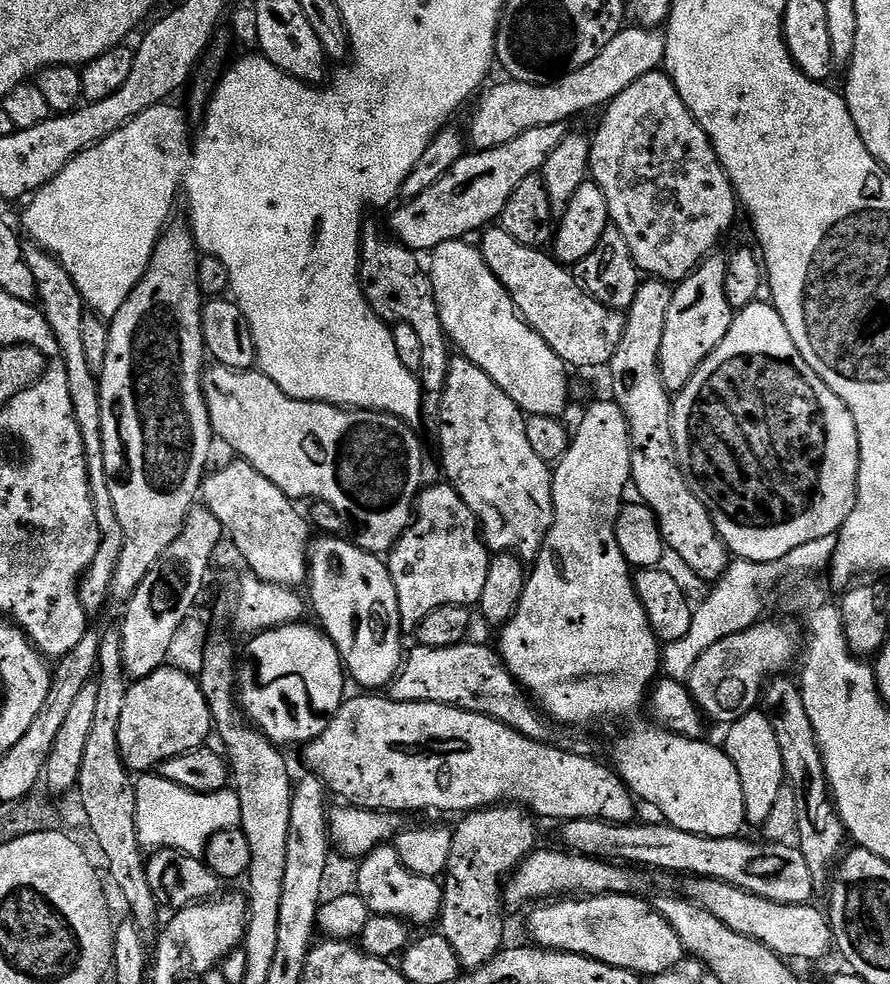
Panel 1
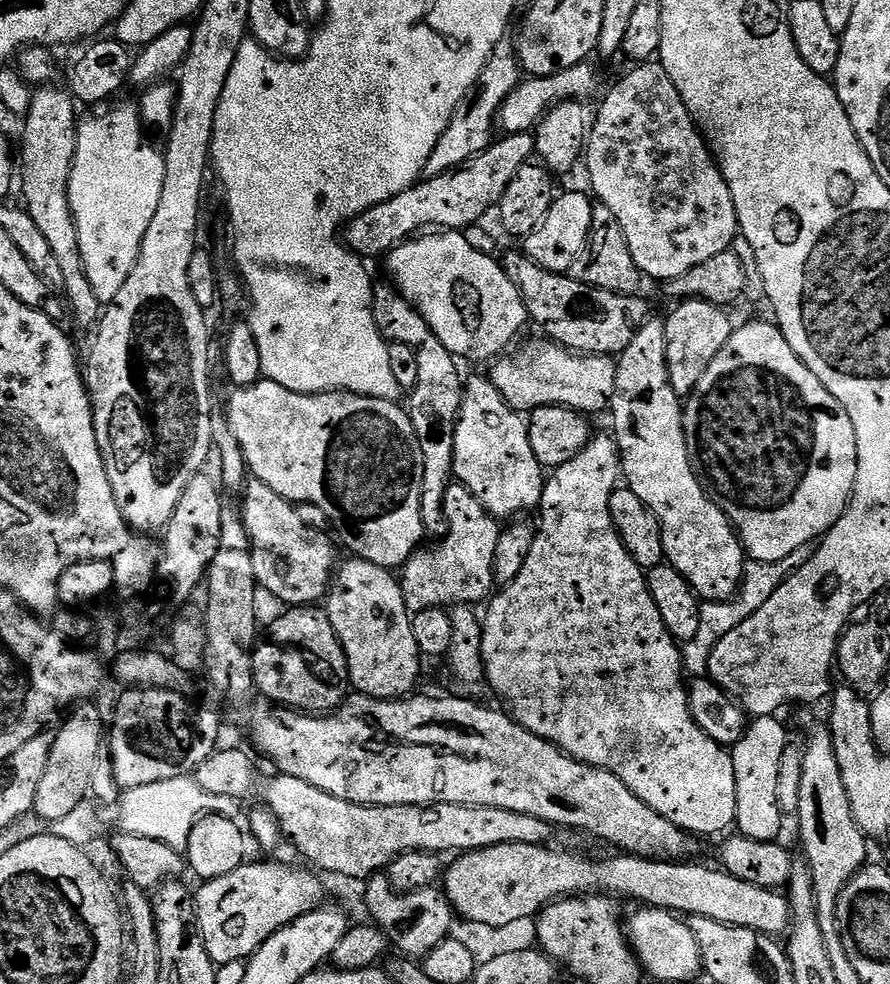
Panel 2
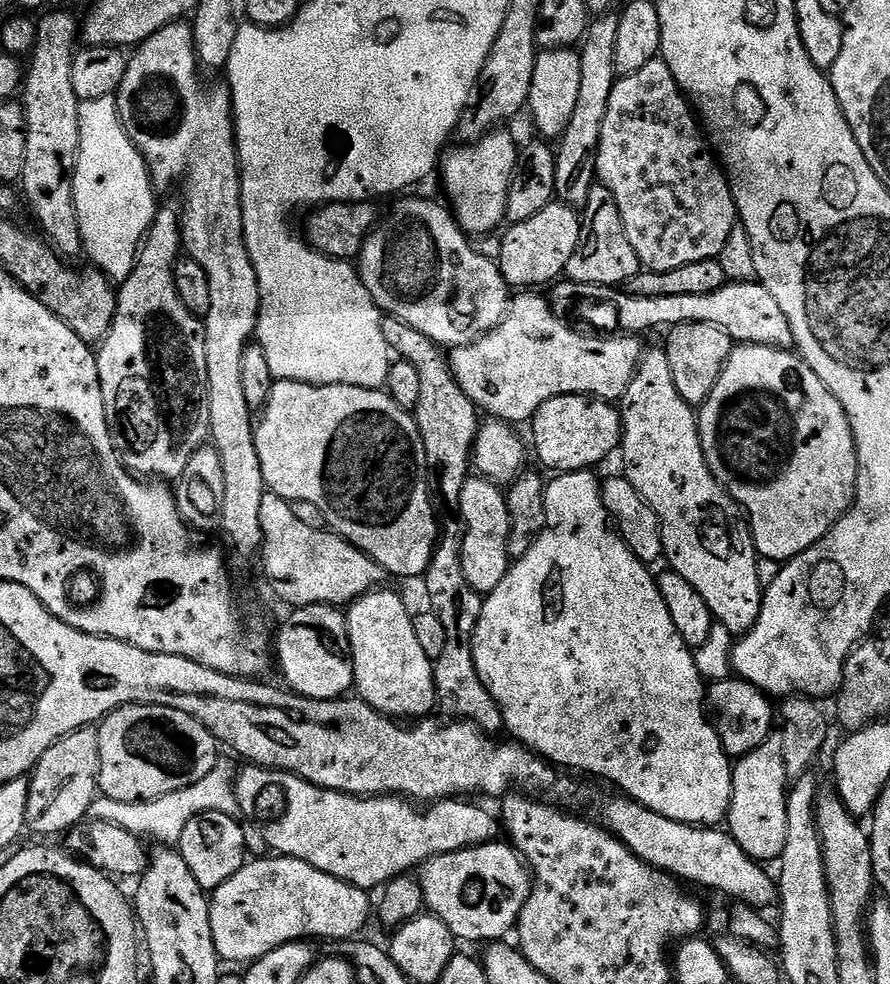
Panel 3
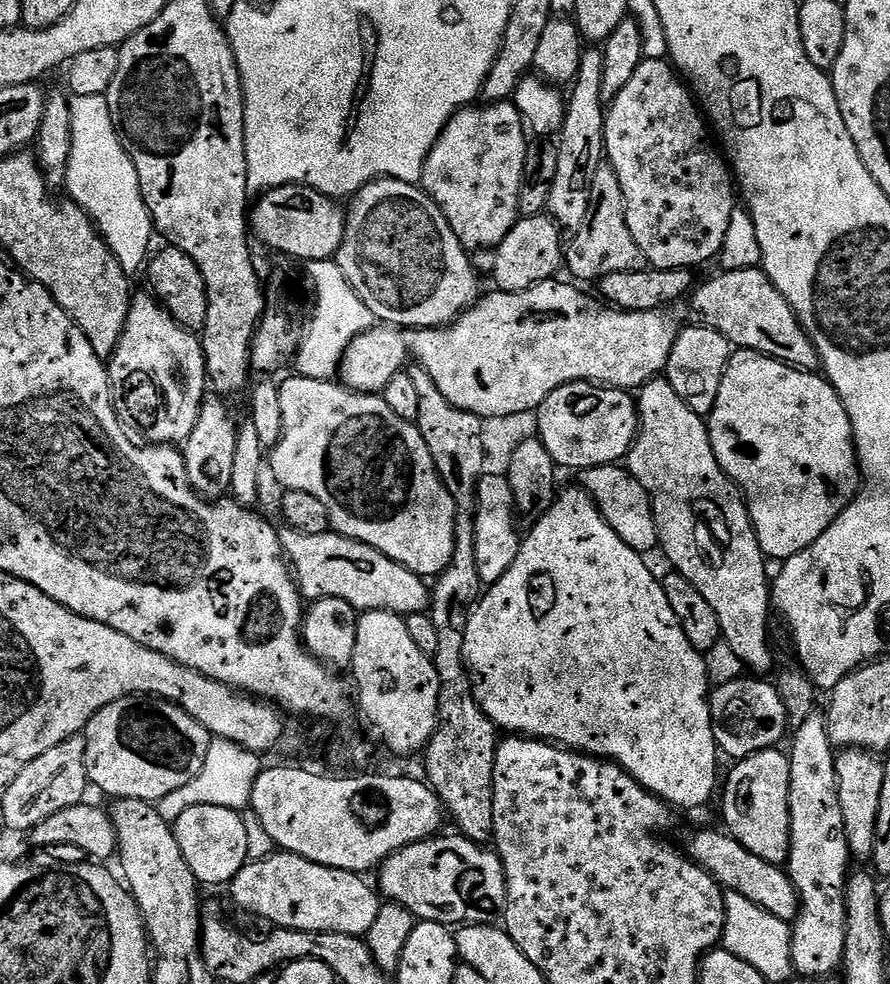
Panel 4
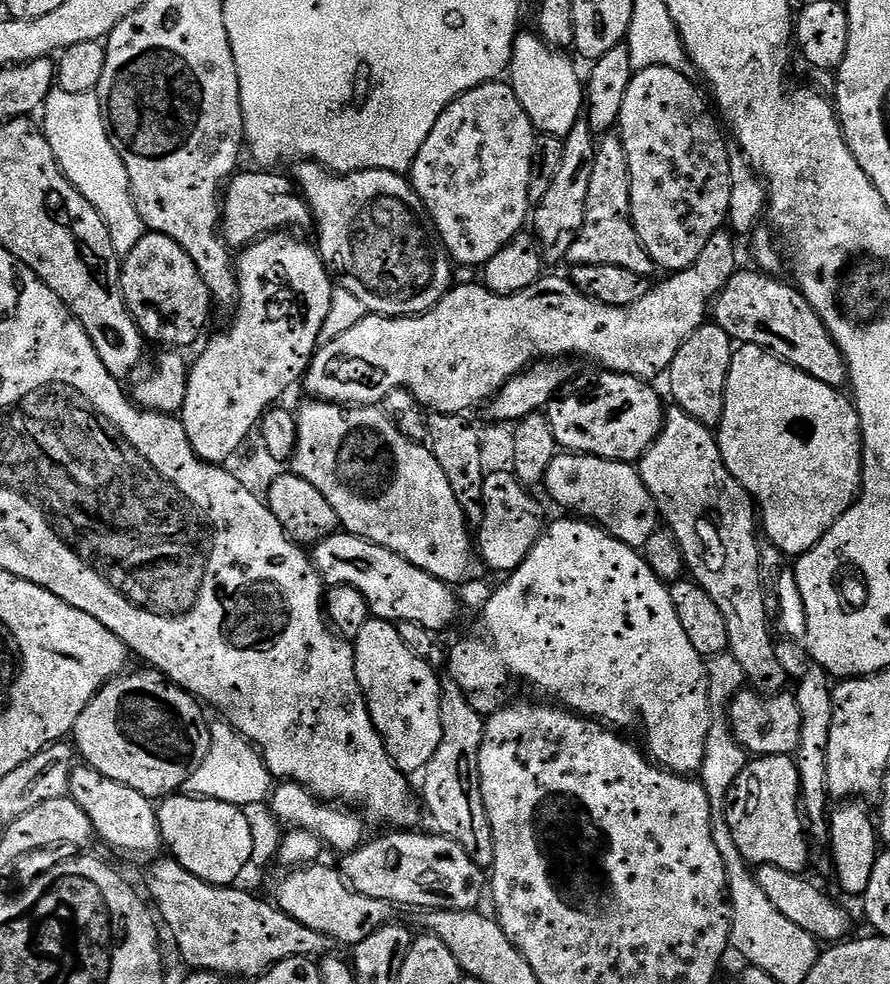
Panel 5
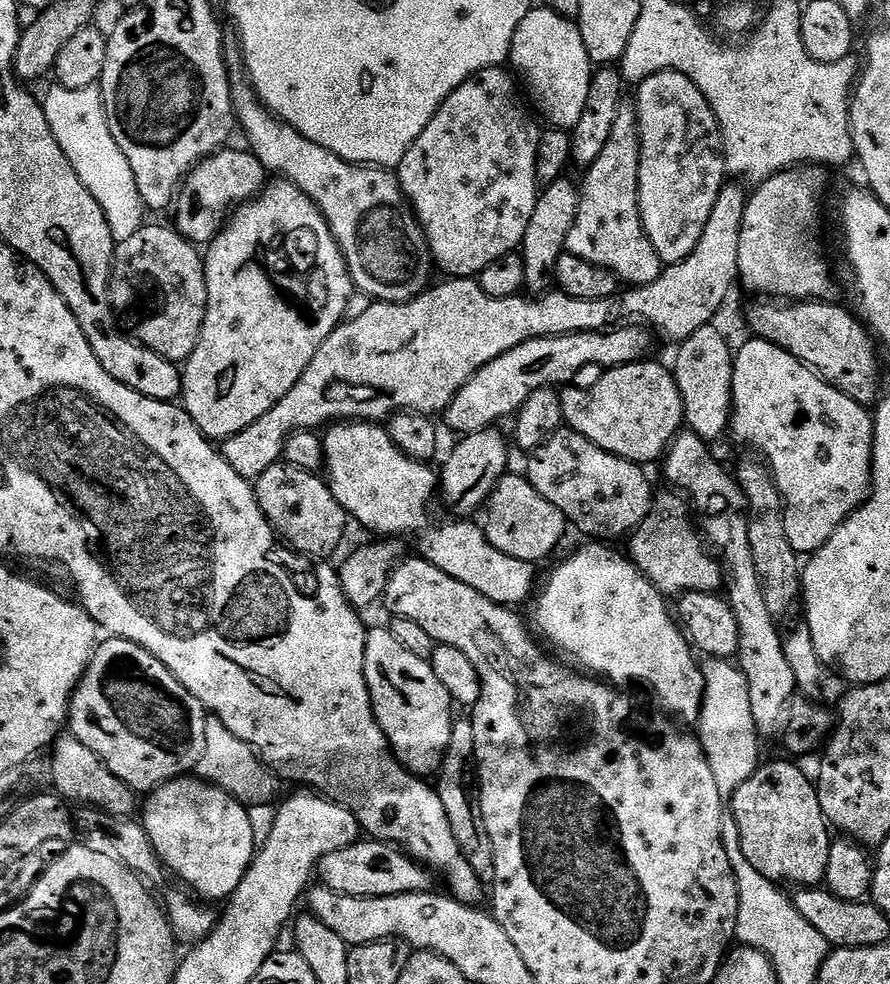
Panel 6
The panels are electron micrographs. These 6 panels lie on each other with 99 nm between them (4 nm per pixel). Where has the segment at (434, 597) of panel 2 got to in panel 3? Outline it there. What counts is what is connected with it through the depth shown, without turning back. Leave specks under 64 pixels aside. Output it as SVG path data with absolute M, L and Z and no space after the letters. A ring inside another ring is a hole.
M472 474L461 483L459 519L462 521L464 541L460 551L460 561L466 582L476 592L487 594L493 592L502 582L510 567L508 536L512 532L512 516L508 513L508 498L501 485L486 476Z

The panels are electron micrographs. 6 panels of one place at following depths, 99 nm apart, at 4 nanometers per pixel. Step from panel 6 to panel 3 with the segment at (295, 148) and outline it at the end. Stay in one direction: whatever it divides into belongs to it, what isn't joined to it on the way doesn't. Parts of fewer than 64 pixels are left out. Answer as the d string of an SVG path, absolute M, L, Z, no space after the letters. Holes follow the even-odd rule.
M416 194L400 198L405 200L397 199L392 213L385 220L383 217L364 240L358 257L360 280L366 290L370 290L370 298L374 298L381 313L414 326L414 330L426 334L426 338L445 349L460 348L484 336L508 312L510 289L500 272L499 263L493 257L491 260L472 249L473 241L443 203L435 204L432 200L412 195Z

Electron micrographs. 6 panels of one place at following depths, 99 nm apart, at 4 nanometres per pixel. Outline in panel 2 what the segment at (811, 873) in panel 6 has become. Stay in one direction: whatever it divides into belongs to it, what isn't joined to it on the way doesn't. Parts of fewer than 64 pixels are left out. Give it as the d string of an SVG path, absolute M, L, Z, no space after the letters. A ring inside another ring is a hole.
M757 716L744 730L739 742L731 745L736 779L736 822L739 835L755 840L776 840L786 820L778 798L778 762L790 746L788 732L776 716Z

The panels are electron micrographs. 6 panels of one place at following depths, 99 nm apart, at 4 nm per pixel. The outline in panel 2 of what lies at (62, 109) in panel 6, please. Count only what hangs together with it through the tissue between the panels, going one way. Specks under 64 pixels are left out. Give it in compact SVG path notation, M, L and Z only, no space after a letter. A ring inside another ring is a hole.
M135 103L120 104L117 108L112 108L109 112L104 112L101 116L96 116L93 120L88 120L79 125L76 133L76 157L74 158L74 166L70 174L70 186L68 193L70 194L70 206L72 213L76 219L76 229L78 230L78 242L80 243L80 253L84 259L84 269L90 278L90 286L94 290L94 294L101 302L107 302L118 294L118 290L122 290L122 282L126 282L126 278L130 278L130 270L134 270L136 259L138 258L138 250L142 238L146 238L146 226L150 222L150 218L154 218L154 210L158 206L158 198L162 198L162 182L164 181L164 158L158 154L158 148L144 141L145 125L140 118L139 107Z

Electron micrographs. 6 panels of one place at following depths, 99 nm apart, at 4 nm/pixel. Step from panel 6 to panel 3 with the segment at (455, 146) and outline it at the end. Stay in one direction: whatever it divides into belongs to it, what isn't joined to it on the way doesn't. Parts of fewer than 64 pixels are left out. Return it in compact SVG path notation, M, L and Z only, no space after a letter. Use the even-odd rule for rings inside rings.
M508 130L487 132L480 140L461 143L461 148L452 153L449 151L442 160L444 192L448 195L450 211L456 223L473 237L494 231L506 220L506 198L510 194L512 176L516 173L518 143L504 131Z

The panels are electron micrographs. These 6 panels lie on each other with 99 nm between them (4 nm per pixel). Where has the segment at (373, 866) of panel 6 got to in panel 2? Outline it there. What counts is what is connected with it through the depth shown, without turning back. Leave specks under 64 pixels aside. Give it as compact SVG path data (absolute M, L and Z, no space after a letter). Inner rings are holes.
M499 844L489 848L475 848L472 852L457 855L453 859L456 861L447 865L442 876L442 891L457 917L465 916L470 923L485 924L488 928L508 928L527 916L535 917L553 900L585 894L603 894L613 898L626 896L630 900L637 900L635 903L640 906L665 908L668 912L683 914L688 918L714 918L714 922L765 932L773 938L787 933L792 922L792 910L788 906L787 895L771 888L742 882L719 867L716 869L707 868L704 864L688 864L692 862L649 860L647 856L631 854L616 854L620 856L608 856L605 860L587 860L572 852L551 852L552 850L543 844Z

